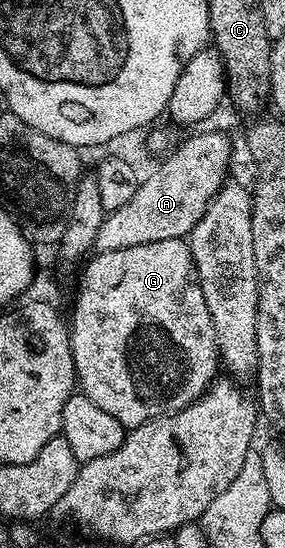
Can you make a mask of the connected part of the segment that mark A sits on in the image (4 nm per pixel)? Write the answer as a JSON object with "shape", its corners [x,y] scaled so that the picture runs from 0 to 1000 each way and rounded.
{"shape":[[[775,241],[663,248],[519,327],[512,321],[491,332],[453,374],[365,391],[330,456],[396,462],[396,454],[467,454],[467,447],[523,447],[537,440],[653,438],[691,403],[705,403],[733,367],[782,343],[807,297],[811,261]]]}

